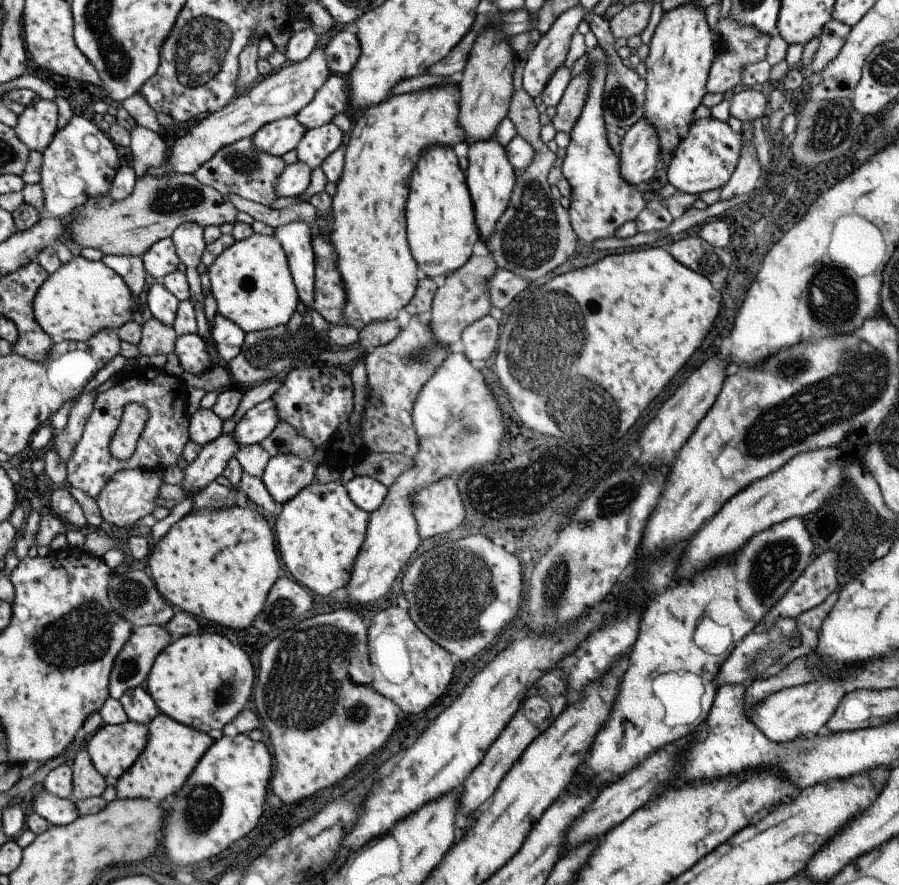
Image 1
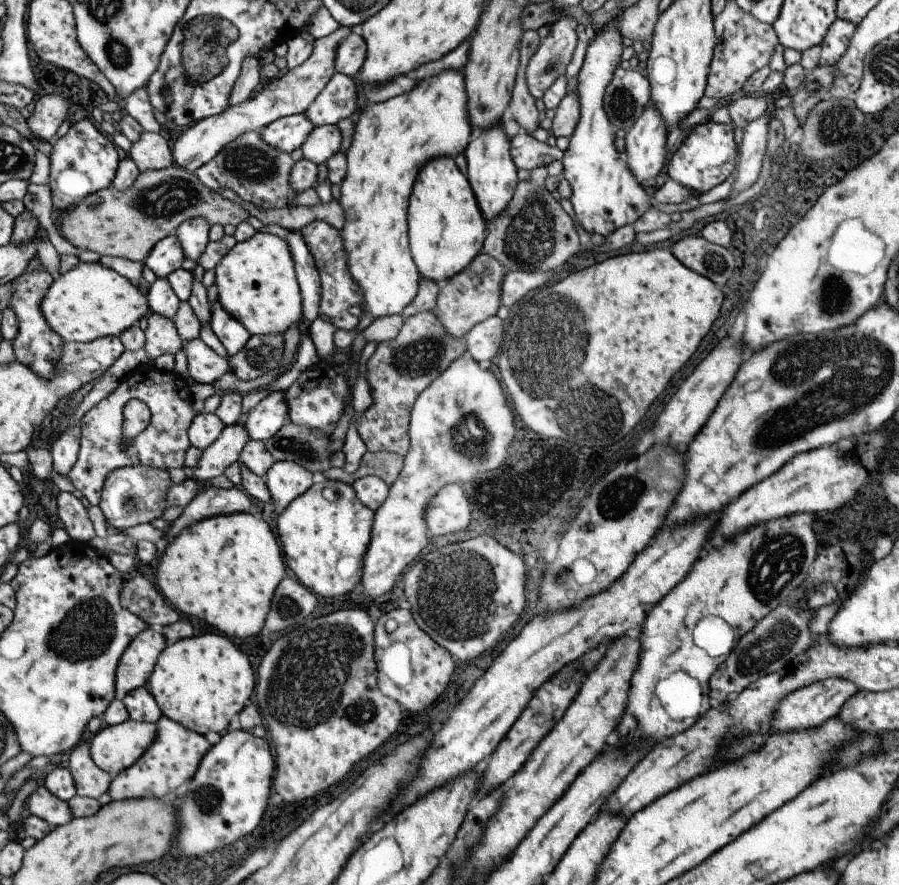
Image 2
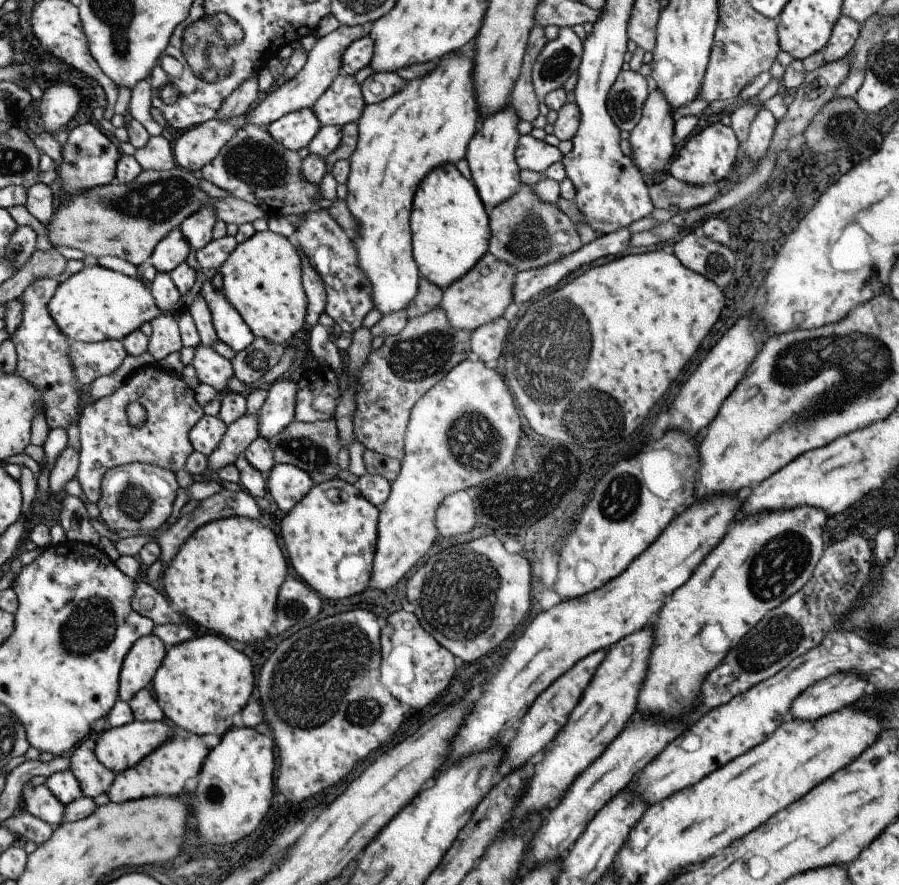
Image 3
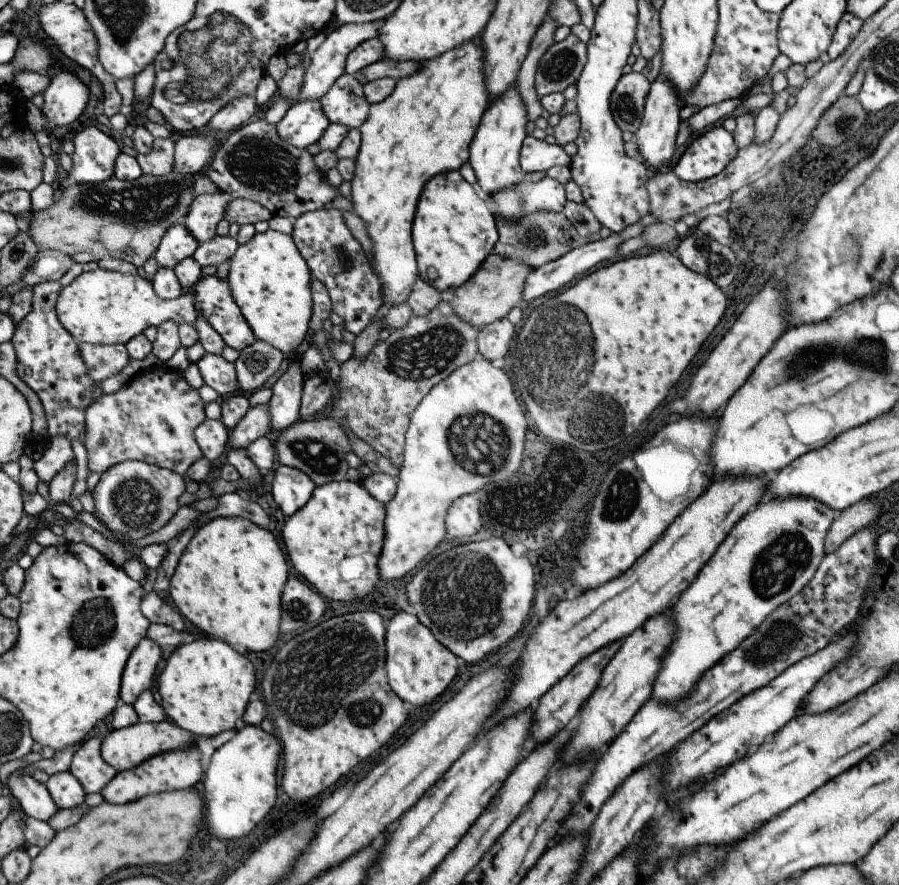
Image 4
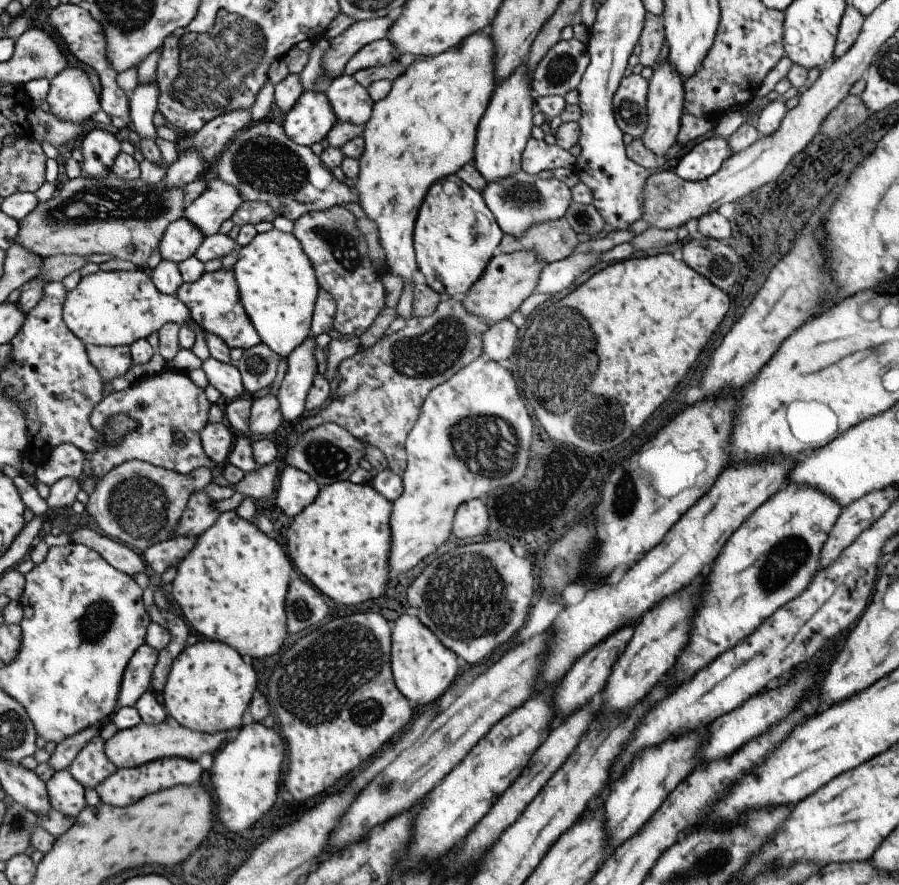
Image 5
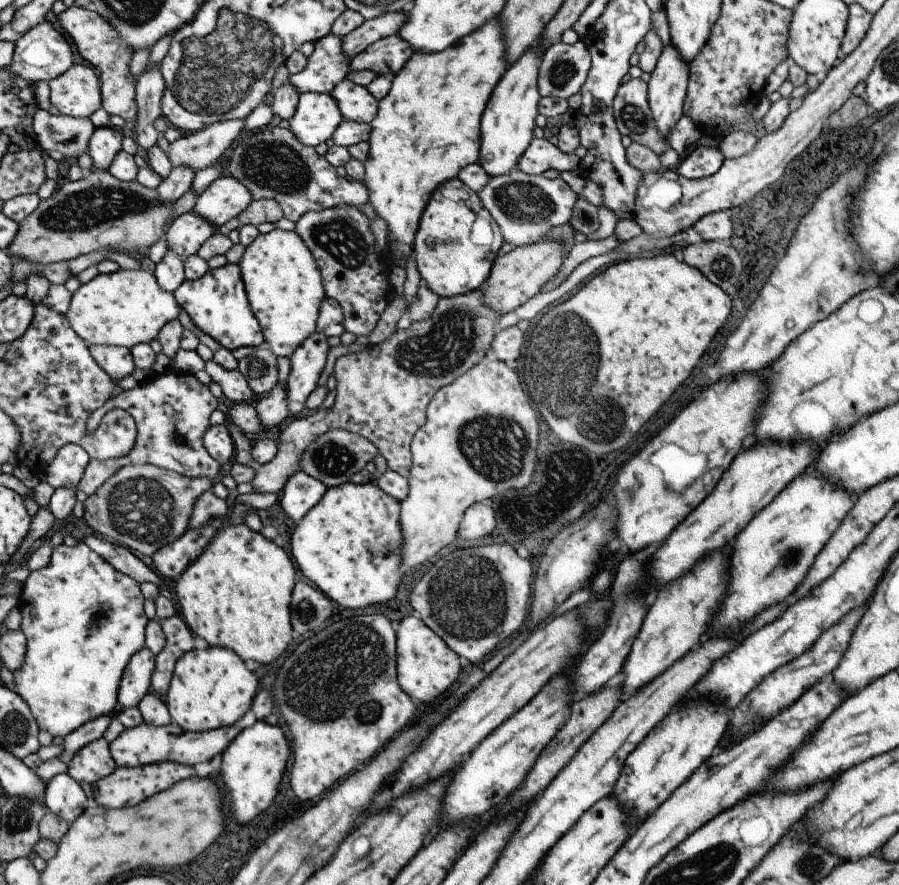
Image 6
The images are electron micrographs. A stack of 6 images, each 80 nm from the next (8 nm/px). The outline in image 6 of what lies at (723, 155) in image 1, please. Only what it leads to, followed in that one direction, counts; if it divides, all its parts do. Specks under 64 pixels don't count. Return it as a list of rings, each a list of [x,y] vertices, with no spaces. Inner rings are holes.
[[[697,146],[680,160],[676,171],[686,179],[705,178],[717,172],[723,159],[718,148]]]

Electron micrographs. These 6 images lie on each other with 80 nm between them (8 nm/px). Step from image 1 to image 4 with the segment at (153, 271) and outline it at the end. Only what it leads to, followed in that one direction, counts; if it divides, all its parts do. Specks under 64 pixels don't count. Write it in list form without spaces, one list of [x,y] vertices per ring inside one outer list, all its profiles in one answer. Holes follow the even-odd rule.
[[[175,223],[163,233],[153,256],[159,267],[173,268],[184,258],[191,257],[197,245],[198,240],[195,240],[186,226]]]

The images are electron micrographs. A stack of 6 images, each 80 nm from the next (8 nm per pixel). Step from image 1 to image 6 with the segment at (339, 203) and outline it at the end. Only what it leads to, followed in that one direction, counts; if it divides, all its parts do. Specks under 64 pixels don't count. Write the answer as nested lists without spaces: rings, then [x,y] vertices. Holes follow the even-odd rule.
[[[495,17],[485,22],[479,30],[467,34],[467,38],[461,38],[457,46],[449,46],[443,52],[431,54],[415,51],[390,79],[387,94],[377,103],[377,112],[369,123],[372,129],[367,140],[368,157],[362,162],[364,175],[361,182],[367,187],[368,203],[373,206],[376,216],[386,222],[387,246],[389,238],[393,238],[389,251],[394,260],[403,258],[406,262],[406,258],[411,256],[414,234],[431,193],[455,179],[464,166],[477,163],[481,112],[509,65],[505,60],[501,34],[500,20]]]

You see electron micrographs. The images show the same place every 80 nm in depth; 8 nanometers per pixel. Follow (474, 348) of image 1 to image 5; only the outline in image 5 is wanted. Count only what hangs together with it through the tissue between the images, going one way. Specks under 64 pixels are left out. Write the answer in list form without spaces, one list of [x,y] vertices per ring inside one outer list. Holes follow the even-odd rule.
[[[508,318],[490,324],[482,334],[482,352],[495,362],[507,360],[515,350],[517,329]]]

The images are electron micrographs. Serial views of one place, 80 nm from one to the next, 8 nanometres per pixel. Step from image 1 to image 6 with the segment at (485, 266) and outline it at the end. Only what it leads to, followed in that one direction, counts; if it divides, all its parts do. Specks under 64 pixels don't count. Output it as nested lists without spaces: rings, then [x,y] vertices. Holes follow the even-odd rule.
[[[541,239],[530,245],[513,247],[502,257],[497,256],[488,274],[489,283],[486,280],[479,288],[483,291],[484,303],[487,303],[498,316],[509,313],[540,292],[540,288],[555,276],[565,257],[566,250],[562,242],[551,239]]]

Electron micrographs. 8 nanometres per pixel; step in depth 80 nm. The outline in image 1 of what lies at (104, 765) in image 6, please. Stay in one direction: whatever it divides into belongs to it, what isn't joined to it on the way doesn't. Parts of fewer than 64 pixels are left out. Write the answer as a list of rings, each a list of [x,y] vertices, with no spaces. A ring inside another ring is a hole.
[[[75,748],[72,753],[72,791],[69,796],[71,801],[85,800],[91,797],[101,797],[108,780],[97,773],[93,768],[86,750]]]

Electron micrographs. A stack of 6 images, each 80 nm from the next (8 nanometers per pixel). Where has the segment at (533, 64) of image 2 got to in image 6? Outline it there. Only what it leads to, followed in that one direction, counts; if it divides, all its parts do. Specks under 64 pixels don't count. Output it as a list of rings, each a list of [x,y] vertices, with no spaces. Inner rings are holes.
[[[576,41],[574,44],[566,45],[555,42],[549,45],[543,52],[538,64],[538,75],[536,80],[537,90],[541,97],[553,97],[558,99],[569,98],[581,88],[586,79],[590,67],[590,56],[587,52],[586,41]]]

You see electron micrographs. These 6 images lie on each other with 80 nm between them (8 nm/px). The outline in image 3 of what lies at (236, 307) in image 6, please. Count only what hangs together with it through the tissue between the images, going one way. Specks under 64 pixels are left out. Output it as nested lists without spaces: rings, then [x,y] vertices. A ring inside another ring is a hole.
[[[205,279],[200,284],[199,294],[208,306],[217,340],[225,343],[235,353],[249,346],[255,336],[235,307],[228,303],[224,292],[216,290],[210,280]]]

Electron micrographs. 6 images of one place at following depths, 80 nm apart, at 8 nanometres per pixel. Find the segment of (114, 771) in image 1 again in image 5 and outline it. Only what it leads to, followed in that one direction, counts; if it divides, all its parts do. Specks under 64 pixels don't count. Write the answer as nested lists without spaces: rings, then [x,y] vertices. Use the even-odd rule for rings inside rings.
[[[165,720],[159,724],[140,722],[134,727],[117,730],[116,734],[104,741],[104,753],[117,769],[130,769],[142,764],[162,758],[179,757],[190,761],[197,761],[203,752],[217,752],[225,744],[225,736],[233,734],[232,731],[219,731],[214,733],[200,733],[180,724],[175,720]]]

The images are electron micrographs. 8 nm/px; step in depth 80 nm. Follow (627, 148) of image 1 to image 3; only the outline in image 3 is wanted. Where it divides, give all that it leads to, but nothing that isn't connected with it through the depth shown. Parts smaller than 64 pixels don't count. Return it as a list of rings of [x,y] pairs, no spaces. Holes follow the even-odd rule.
[[[659,89],[648,92],[641,109],[639,122],[633,127],[628,137],[632,150],[632,161],[642,173],[653,174],[654,172],[666,171],[667,164],[671,161],[676,150],[671,141],[675,120],[676,117],[670,111],[670,106]]]

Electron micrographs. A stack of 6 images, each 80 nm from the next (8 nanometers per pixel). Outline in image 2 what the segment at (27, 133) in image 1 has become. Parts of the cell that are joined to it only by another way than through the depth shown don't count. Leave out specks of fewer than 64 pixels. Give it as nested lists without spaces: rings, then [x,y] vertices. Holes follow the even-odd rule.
[[[40,94],[32,103],[30,114],[25,120],[29,132],[39,140],[47,142],[66,117],[69,100],[61,94]]]

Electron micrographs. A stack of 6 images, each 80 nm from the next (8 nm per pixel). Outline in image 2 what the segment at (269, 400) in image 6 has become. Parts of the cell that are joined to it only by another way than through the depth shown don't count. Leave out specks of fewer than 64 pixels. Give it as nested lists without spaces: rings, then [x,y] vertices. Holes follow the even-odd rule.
[[[243,425],[224,426],[219,437],[202,450],[190,479],[193,482],[205,482],[221,475],[229,464],[238,461],[237,456],[247,442],[247,432]]]

